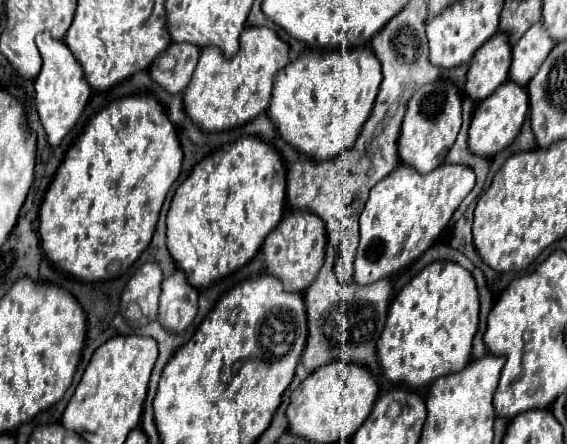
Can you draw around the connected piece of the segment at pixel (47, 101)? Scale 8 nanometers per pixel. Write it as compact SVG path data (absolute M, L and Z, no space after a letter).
M40 33L36 37L36 47L42 55L42 71L38 73L34 85L36 85L36 109L40 115L40 123L46 131L46 141L52 147L58 147L60 141L70 133L70 129L76 125L78 117L82 115L92 89L88 87L88 81L84 79L84 71L80 63L74 59L70 49L64 41L52 39L48 33Z

